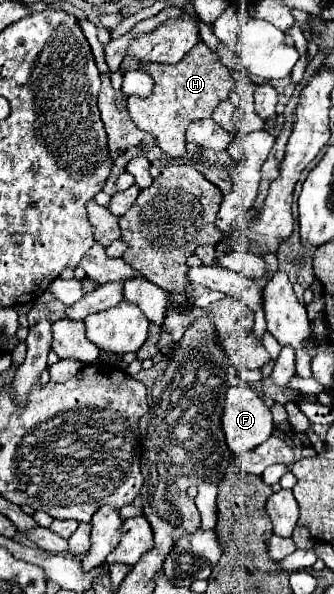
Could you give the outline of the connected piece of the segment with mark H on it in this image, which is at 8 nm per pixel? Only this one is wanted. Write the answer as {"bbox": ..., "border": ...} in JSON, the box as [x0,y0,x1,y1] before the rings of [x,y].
{"bbox":[129,41,235,157],"border":[[[199,41],[199,47],[195,51],[189,51],[181,63],[175,65],[159,65],[159,63],[141,63],[141,71],[151,75],[155,87],[149,97],[137,97],[131,95],[129,101],[129,115],[135,121],[135,125],[147,133],[151,133],[159,147],[169,157],[183,157],[185,155],[185,131],[193,121],[211,117],[213,109],[219,105],[219,101],[229,97],[231,87],[235,87],[235,81],[227,67],[219,63],[217,53],[213,53],[205,41]]]}

